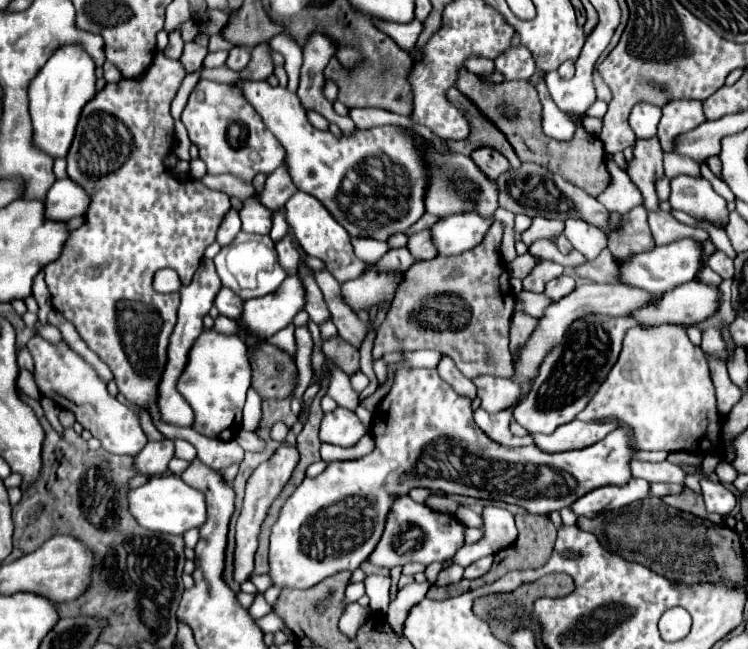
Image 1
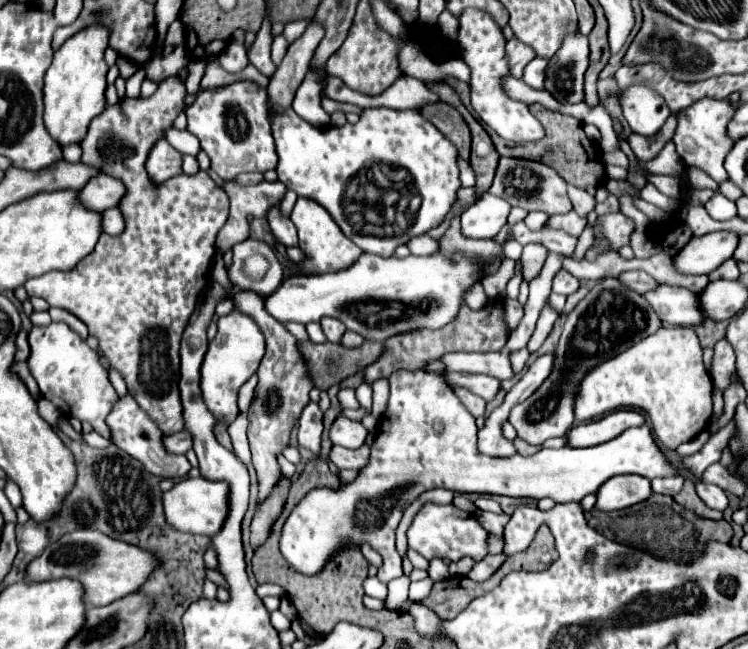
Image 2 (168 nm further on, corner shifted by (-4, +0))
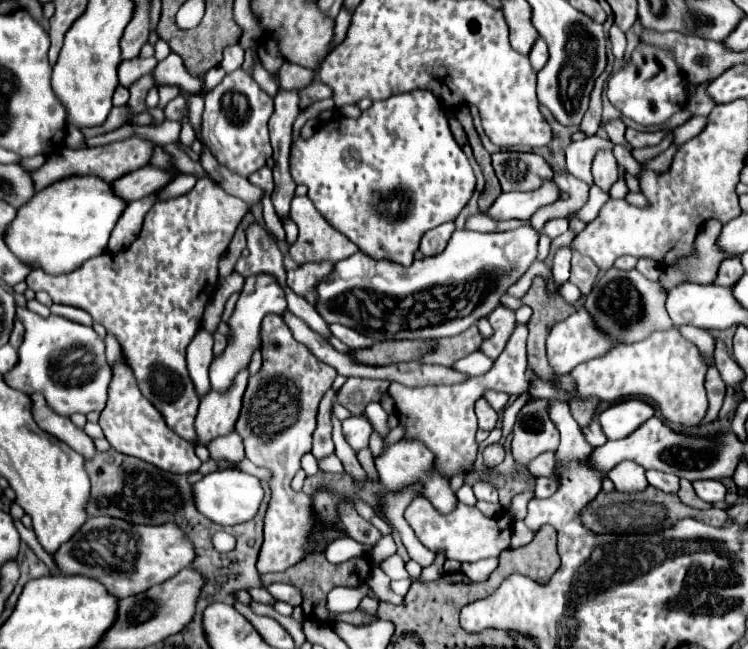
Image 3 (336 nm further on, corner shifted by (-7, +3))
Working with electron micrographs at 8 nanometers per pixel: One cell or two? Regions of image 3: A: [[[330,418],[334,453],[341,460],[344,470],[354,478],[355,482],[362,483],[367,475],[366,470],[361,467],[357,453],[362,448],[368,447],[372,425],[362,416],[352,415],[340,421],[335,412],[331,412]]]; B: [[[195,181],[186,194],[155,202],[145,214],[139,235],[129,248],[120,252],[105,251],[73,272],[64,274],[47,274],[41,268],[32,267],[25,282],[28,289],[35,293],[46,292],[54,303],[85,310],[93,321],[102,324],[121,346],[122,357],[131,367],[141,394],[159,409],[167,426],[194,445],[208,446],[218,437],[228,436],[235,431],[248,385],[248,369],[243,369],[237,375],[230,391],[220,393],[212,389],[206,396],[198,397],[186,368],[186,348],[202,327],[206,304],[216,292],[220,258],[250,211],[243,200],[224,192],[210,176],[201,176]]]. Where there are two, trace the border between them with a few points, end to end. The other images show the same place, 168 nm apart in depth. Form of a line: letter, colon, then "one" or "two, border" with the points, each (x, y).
A: two, border (342, 421), (341, 433), (343, 438), (356, 453)
B: two, border (200, 397), (197, 413), (193, 420), (195, 432), (193, 441)

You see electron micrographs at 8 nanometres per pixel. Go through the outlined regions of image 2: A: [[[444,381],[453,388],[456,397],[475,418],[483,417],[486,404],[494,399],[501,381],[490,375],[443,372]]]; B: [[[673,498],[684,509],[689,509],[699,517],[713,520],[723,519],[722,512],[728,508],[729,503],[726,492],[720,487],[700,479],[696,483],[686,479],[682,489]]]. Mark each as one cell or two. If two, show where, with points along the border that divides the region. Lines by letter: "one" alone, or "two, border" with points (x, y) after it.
A: two, border (452, 387), (455, 385), (466, 388), (478, 394), (486, 402)
B: two, border (695, 483), (694, 489), (697, 496), (709, 508), (721, 512)

